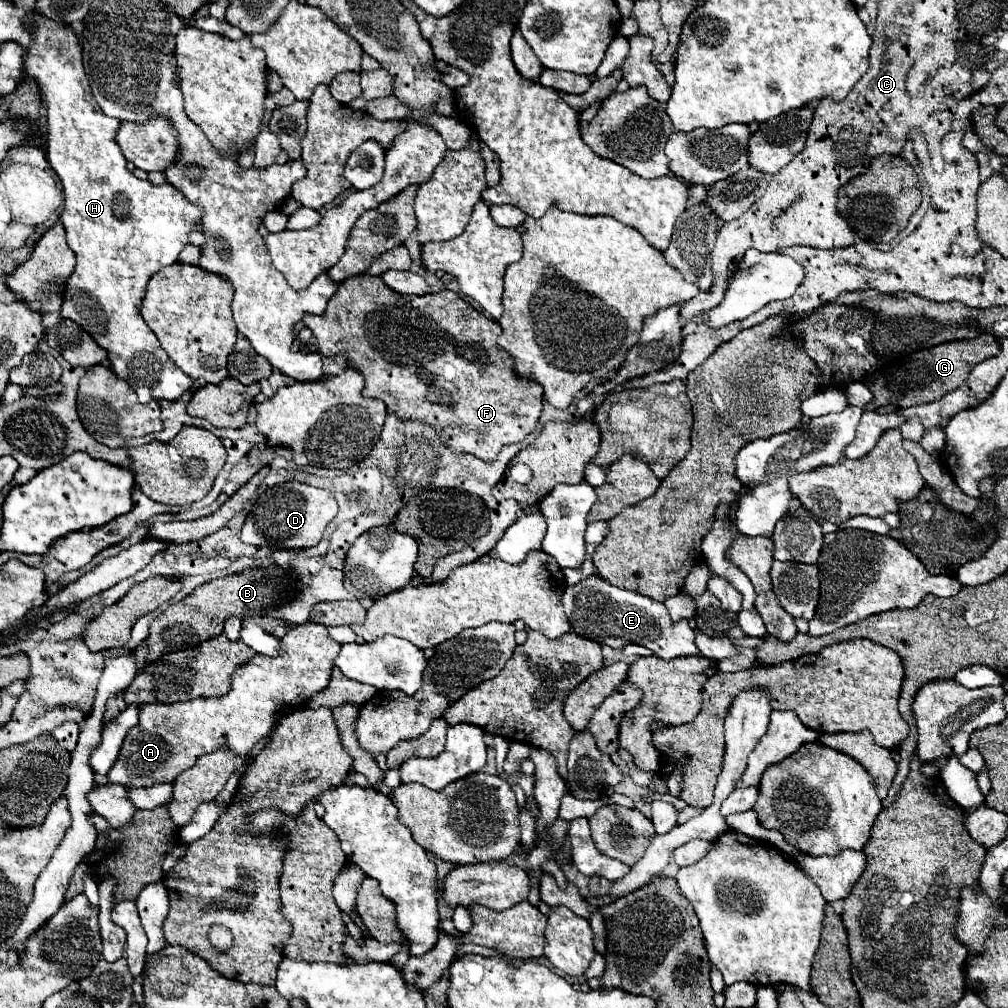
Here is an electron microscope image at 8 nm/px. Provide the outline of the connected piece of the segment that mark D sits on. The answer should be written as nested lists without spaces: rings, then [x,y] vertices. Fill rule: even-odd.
[[[285,481],[267,489],[257,499],[257,503],[251,507],[247,515],[241,539],[257,547],[271,547],[271,549],[313,547],[323,539],[323,531],[335,519],[335,515],[337,515],[337,501],[329,491],[299,481]]]

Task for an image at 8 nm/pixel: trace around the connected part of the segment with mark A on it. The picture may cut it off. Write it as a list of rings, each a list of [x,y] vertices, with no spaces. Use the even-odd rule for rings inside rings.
[[[303,623],[281,637],[281,655],[267,657],[257,653],[249,663],[243,663],[231,677],[229,693],[217,699],[197,697],[173,705],[141,705],[139,725],[127,733],[121,753],[107,773],[107,783],[127,789],[171,783],[181,771],[193,767],[201,755],[217,749],[229,749],[245,759],[255,743],[273,731],[275,717],[283,709],[307,705],[315,693],[329,685],[339,649],[341,645],[329,637],[327,627]]]

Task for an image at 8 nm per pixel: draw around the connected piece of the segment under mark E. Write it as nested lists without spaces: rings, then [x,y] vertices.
[[[589,575],[581,583],[567,587],[563,593],[563,607],[573,631],[585,635],[587,639],[595,639],[601,645],[621,649],[627,643],[637,643],[649,647],[657,657],[663,659],[701,655],[693,639],[695,633],[689,627],[687,619],[673,623],[663,603],[641,593],[615,587],[599,575]]]

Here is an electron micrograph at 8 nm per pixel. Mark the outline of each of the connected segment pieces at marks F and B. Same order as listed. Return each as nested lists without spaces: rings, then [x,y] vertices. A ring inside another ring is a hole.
[[[361,273],[361,275],[349,277],[339,285],[338,290],[328,302],[323,315],[305,313],[303,323],[317,337],[319,351],[323,355],[333,357],[335,353],[347,353],[347,361],[351,361],[349,365],[359,369],[361,375],[365,375],[365,387],[363,387],[365,397],[381,399],[387,405],[387,409],[393,411],[399,419],[417,419],[417,421],[425,421],[429,425],[433,425],[435,431],[441,435],[441,439],[447,443],[447,447],[451,447],[457,453],[471,453],[471,455],[475,455],[483,461],[495,461],[495,457],[497,457],[497,453],[501,451],[503,445],[523,441],[531,431],[535,431],[535,427],[539,423],[539,417],[541,417],[541,411],[543,411],[543,387],[539,387],[539,383],[535,379],[527,379],[527,377],[523,377],[515,371],[515,361],[497,343],[497,337],[501,335],[499,323],[487,319],[481,313],[477,313],[467,301],[461,299],[459,293],[453,293],[453,291],[445,289],[445,293],[429,293],[429,295],[423,295],[423,297],[419,297],[419,295],[399,295],[399,293],[391,291],[383,283],[381,277]]]
[[[275,565],[275,569],[249,567],[241,573],[199,585],[191,595],[177,601],[175,605],[169,605],[159,617],[151,621],[149,637],[147,637],[147,647],[149,647],[147,661],[155,661],[159,659],[159,655],[173,653],[179,649],[189,649],[207,639],[219,637],[223,633],[225,617],[239,617],[241,621],[245,621],[253,617],[263,617],[265,609],[267,611],[273,609],[273,603],[275,609],[279,607],[279,603],[281,605],[291,603],[295,599],[295,583],[297,583],[297,575],[293,571],[289,573],[287,569]]]

